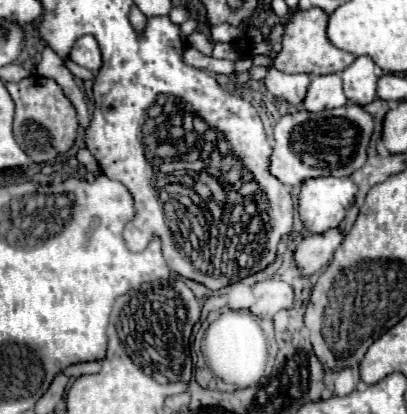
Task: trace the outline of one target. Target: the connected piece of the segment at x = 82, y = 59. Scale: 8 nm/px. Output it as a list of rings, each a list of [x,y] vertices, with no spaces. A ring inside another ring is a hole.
[[[82,36],[82,38],[78,38],[76,44],[72,46],[70,60],[74,60],[82,68],[88,68],[88,70],[92,70],[96,74],[100,70],[100,64],[102,64],[100,48],[98,48],[96,38],[94,36]]]

